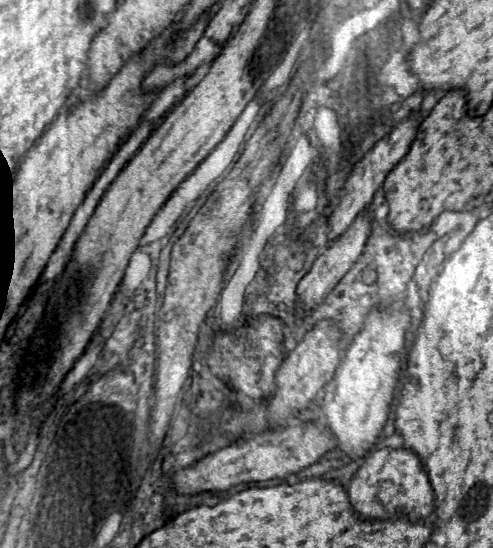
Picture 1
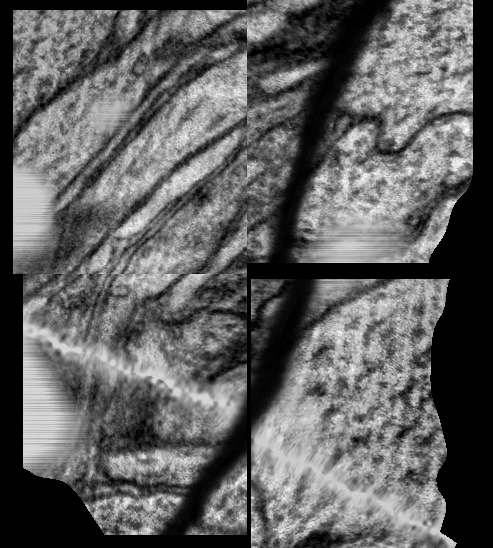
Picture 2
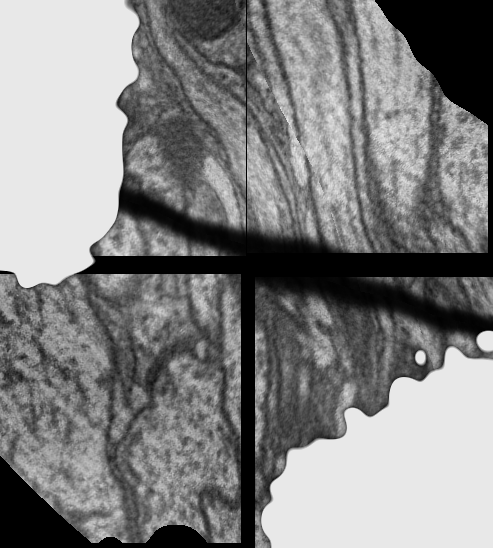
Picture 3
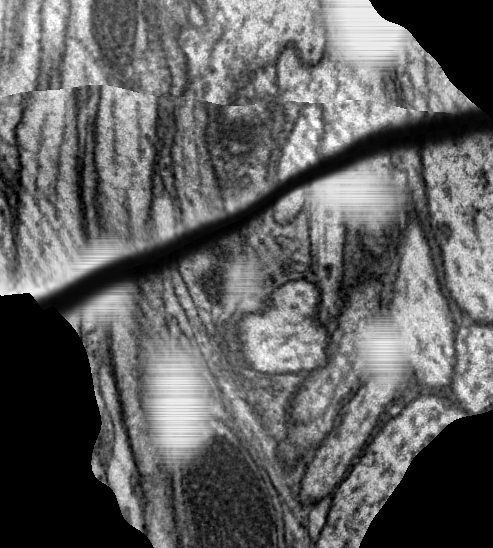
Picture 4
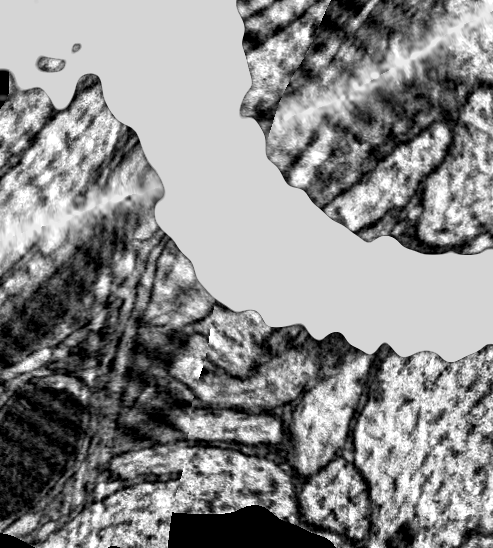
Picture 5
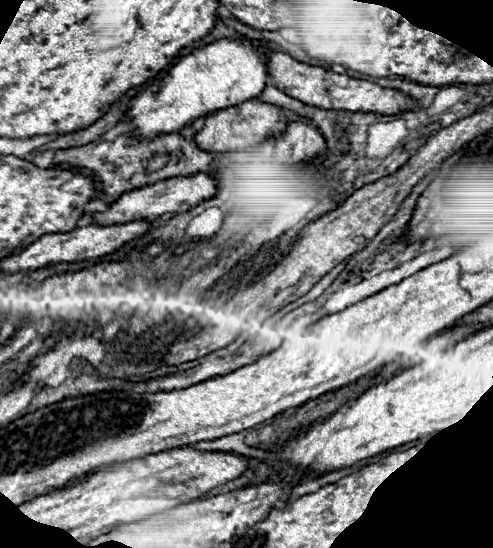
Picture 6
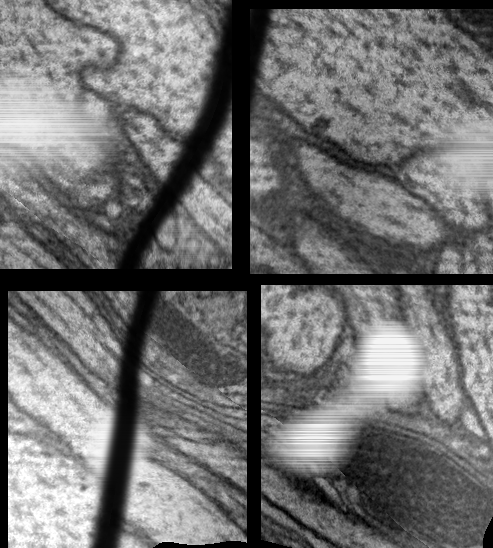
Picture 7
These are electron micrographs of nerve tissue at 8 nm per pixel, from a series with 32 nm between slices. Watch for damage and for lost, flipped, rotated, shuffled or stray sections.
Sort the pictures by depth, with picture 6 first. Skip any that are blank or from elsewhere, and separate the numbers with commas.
6, 3, 1, 2, 5, 4, 7

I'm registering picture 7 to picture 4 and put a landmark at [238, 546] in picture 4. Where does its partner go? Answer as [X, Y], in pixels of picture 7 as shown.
[437, 496]

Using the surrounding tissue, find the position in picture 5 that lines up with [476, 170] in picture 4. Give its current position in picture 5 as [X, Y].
[430, 376]

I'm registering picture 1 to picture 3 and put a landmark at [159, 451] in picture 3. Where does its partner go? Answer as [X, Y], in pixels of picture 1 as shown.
[473, 170]

